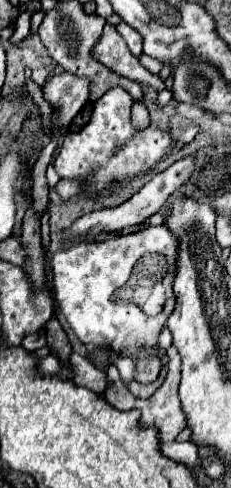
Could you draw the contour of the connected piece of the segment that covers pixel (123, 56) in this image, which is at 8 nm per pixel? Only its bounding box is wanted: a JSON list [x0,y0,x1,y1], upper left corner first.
[90,24,164,92]

